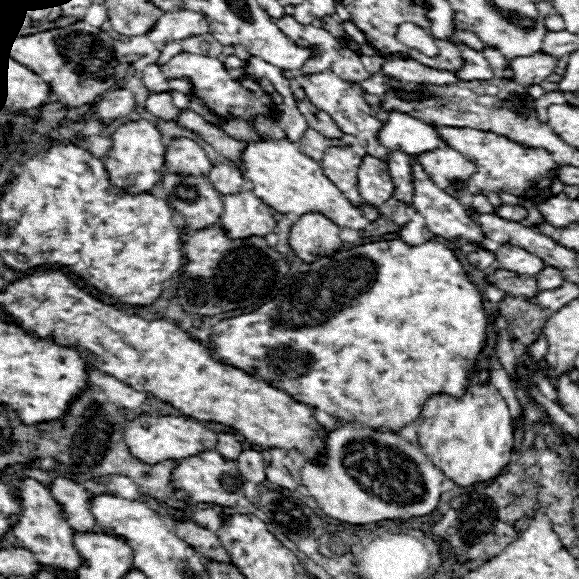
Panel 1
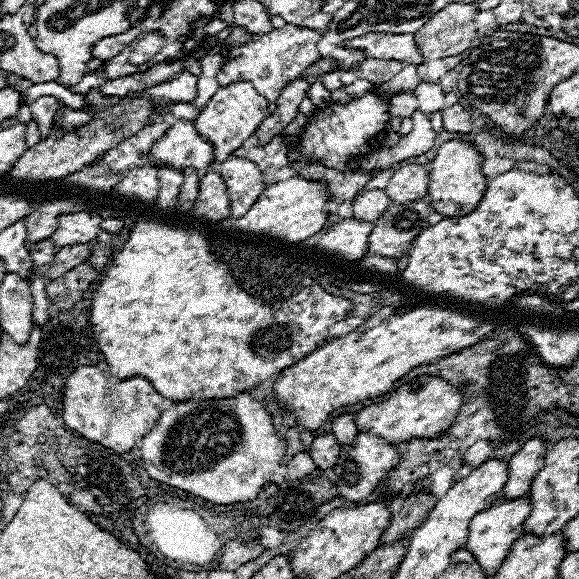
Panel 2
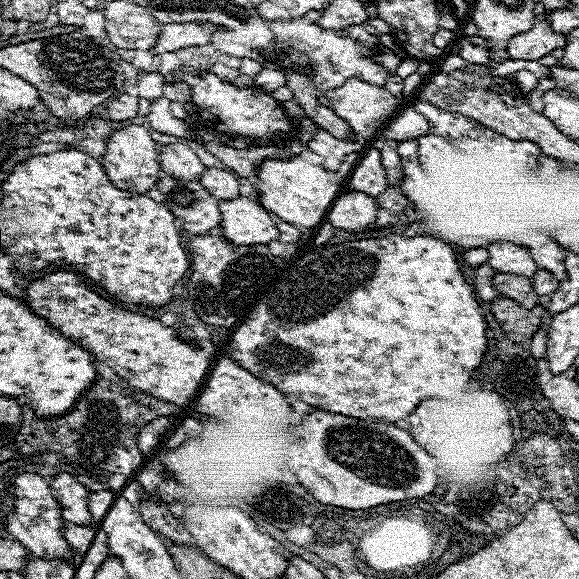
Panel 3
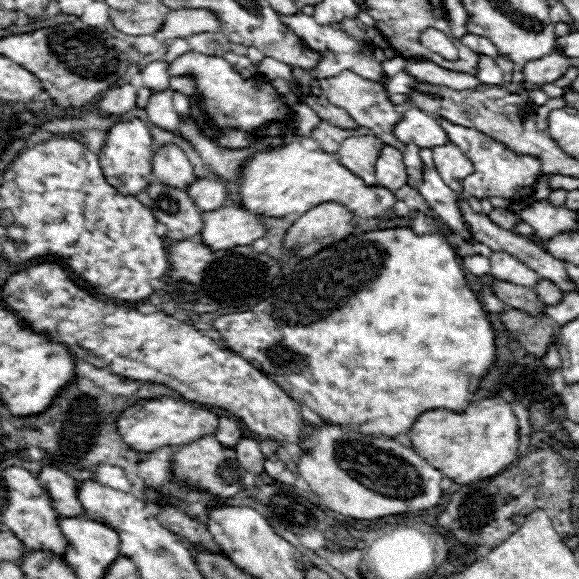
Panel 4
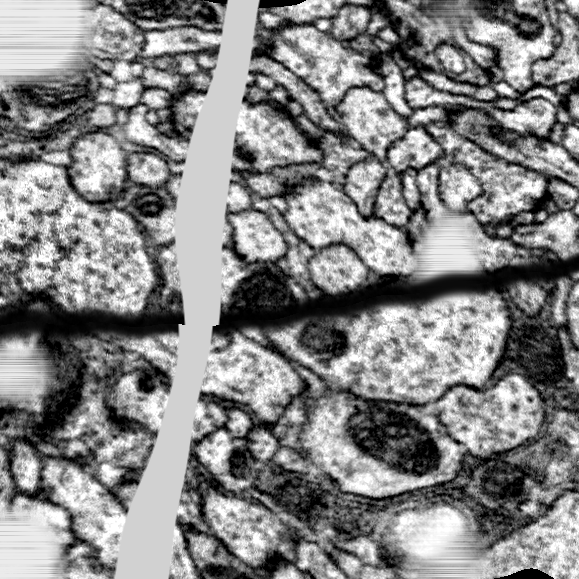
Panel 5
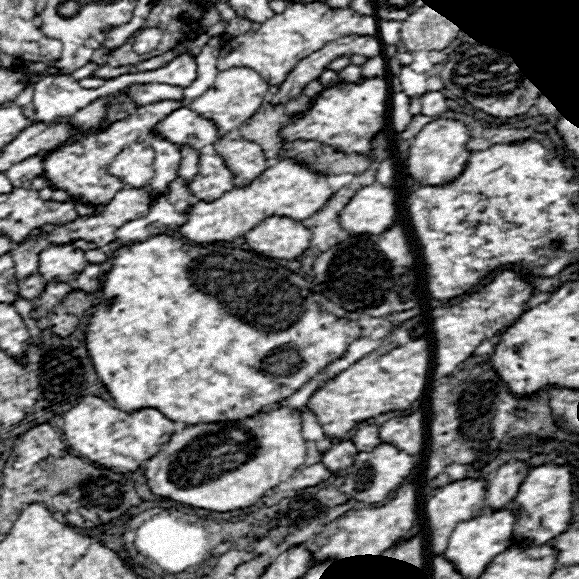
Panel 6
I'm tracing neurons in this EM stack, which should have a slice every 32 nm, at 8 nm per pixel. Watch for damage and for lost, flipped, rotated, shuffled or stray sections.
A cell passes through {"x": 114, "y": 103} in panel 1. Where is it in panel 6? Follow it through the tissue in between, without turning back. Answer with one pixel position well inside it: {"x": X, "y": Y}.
{"x": 432, "y": 103}

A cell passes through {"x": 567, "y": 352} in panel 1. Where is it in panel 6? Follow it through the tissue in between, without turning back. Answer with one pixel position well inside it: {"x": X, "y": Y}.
{"x": 11, "y": 334}

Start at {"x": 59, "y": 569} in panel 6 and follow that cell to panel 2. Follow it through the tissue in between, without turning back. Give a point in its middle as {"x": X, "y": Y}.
{"x": 52, "y": 563}

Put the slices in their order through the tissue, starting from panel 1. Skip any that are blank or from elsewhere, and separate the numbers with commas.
1, 4, 3, 2, 5, 6

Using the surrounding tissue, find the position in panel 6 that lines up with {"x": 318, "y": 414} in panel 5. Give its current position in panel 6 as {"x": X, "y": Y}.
{"x": 286, "y": 433}

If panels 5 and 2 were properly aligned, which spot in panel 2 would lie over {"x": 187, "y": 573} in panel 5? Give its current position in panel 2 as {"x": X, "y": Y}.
{"x": 408, "y": 576}

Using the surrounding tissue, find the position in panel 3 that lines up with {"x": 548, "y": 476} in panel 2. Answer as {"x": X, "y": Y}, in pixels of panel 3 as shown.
{"x": 44, "y": 502}

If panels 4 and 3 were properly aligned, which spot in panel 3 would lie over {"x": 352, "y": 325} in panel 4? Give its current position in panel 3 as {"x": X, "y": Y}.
{"x": 352, "y": 318}

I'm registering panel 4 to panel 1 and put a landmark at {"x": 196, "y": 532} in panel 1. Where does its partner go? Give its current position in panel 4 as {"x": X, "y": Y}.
{"x": 187, "y": 526}

